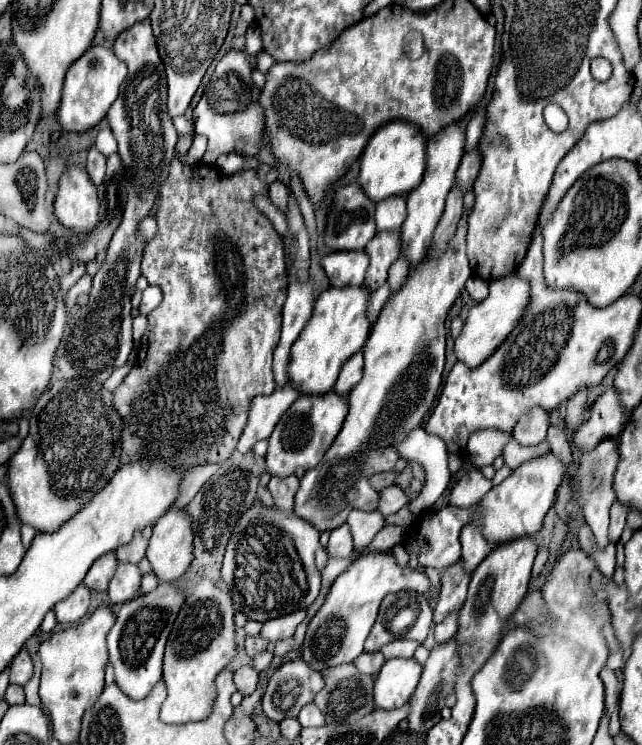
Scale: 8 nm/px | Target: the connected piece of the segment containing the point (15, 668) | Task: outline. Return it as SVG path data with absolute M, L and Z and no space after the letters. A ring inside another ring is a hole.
M21 649L15 659L11 661L11 683L15 685L25 685L33 677L33 663L27 653L27 649Z

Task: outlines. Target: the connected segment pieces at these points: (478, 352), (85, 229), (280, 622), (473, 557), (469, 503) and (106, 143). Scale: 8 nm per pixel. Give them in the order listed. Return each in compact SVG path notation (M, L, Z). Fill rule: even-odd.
M509 273L489 283L489 295L481 303L477 303L465 321L461 337L455 341L455 355L467 367L479 367L485 363L493 351L507 339L507 335L517 327L519 319L529 305L529 283L517 273Z
M71 167L59 179L55 197L55 217L73 233L91 233L99 223L97 187L85 169Z
M295 611L291 615L283 615L283 619L273 619L267 621L261 629L261 637L269 639L271 643L281 641L281 639L289 639L293 637L297 625L305 619L305 611Z
M471 521L467 523L463 529L461 529L461 559L467 567L467 571L471 573L487 555L487 551L491 549L489 547L489 541L485 541L481 529L479 529L479 523Z
M471 467L467 473L455 483L449 495L451 507L473 507L483 499L483 495L491 489L491 481L487 481L479 469Z
M101 129L101 131L99 131L99 135L97 135L97 139L95 139L95 145L97 145L97 149L99 149L105 157L117 151L115 137L111 135L111 131L109 131L109 129Z

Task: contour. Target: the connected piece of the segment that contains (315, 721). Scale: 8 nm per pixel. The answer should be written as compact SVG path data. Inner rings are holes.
M313 703L305 705L305 707L299 711L297 721L301 723L301 727L303 727L303 729L305 729L305 727L321 727L321 725L325 723L323 713L321 713Z

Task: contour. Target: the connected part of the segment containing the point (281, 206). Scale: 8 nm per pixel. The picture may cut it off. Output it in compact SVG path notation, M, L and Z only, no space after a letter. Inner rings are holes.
M275 181L269 187L269 199L277 207L277 211L281 211L281 213L287 211L287 197L289 197L289 189L281 181Z

